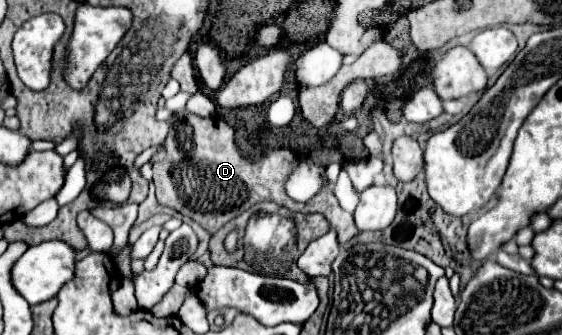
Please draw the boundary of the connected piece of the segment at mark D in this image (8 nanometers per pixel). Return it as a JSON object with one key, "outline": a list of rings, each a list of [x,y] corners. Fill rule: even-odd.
{"outline":[[[177,112],[171,124],[173,132],[169,132],[165,140],[165,150],[153,156],[153,182],[157,186],[157,200],[159,204],[169,206],[183,216],[193,218],[209,234],[215,234],[225,222],[265,200],[287,206],[293,212],[321,212],[337,232],[341,244],[359,234],[353,214],[339,208],[331,186],[305,204],[287,196],[285,180],[299,164],[298,156],[291,150],[271,150],[257,160],[245,160],[233,144],[233,128],[223,118],[217,122],[217,118],[201,118],[195,114]]]}

